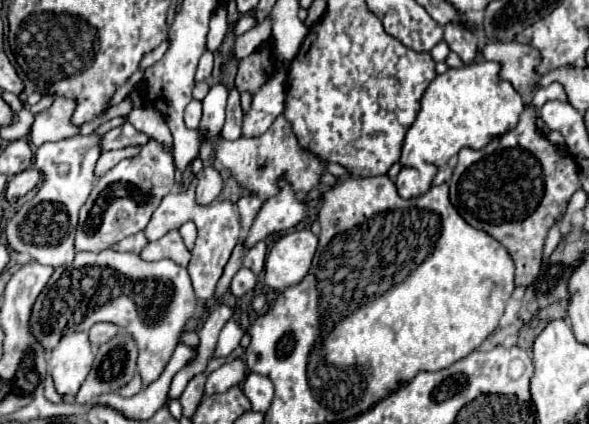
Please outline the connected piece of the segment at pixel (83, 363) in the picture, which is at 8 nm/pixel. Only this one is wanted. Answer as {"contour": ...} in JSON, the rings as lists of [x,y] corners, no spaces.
{"contour":[[[87,332],[65,334],[61,342],[51,350],[49,368],[59,394],[77,394],[93,364],[93,346]]]}

